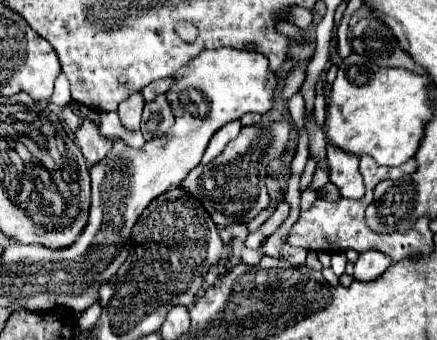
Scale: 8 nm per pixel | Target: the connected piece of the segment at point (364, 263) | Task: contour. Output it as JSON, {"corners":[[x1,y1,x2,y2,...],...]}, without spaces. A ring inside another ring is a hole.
{"corners":[[364,251,360,253,358,261,354,263,354,279,356,281,374,281,378,279,388,267,392,265,392,259,380,251]]}

